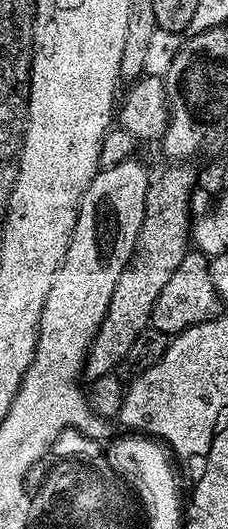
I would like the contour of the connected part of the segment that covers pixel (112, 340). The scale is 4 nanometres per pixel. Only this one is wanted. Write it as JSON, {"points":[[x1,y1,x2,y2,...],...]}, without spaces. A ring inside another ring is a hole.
{"points":[[169,164,162,172,161,179,158,182,156,179,150,185,143,212,143,224,139,224,135,248,123,272,119,272,115,292,111,295,111,304,107,308,107,316,103,316,103,324,99,324,99,332,85,358,83,374,86,379,94,380,114,373,118,369,116,366,125,362,135,336,139,336,139,332,143,332,151,324,159,292,163,292,167,280,171,280,171,272,179,268,183,256,190,249,189,201,193,198,193,185,197,182,197,174,189,166,192,165]]}

